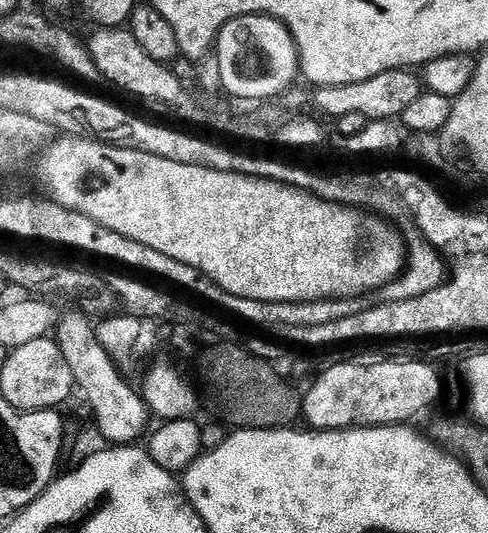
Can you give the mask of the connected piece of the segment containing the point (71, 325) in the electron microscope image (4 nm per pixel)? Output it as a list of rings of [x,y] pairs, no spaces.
[[[80,312],[64,315],[54,330],[54,340],[75,378],[76,388],[84,394],[94,412],[94,426],[112,446],[130,446],[137,443],[142,430],[152,420],[143,397],[123,379],[111,357],[96,340],[91,321]]]

